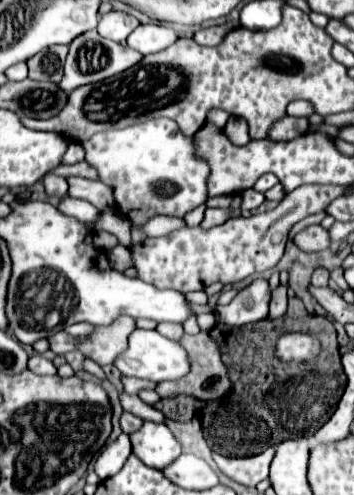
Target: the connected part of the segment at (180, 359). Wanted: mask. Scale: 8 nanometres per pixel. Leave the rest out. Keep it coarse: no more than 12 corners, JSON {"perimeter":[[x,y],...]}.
{"perimeter":[[157,330],[131,332],[113,364],[153,382],[189,372],[187,352]]}

